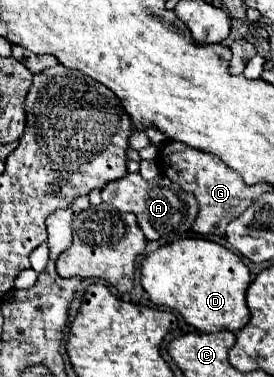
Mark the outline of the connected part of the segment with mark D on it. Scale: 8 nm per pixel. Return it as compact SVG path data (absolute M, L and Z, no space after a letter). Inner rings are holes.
M200 237L168 243L142 261L142 287L154 305L166 305L180 313L198 331L238 333L250 321L246 289L252 283L250 269L230 249Z

